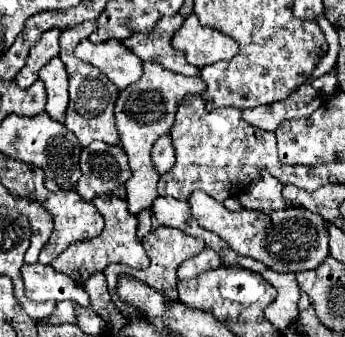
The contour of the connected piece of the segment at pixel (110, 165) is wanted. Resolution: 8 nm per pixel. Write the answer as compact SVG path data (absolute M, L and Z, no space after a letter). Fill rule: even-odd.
M100 141L82 149L80 169L82 177L76 187L84 201L92 201L96 195L114 193L132 175L122 145L106 145Z

